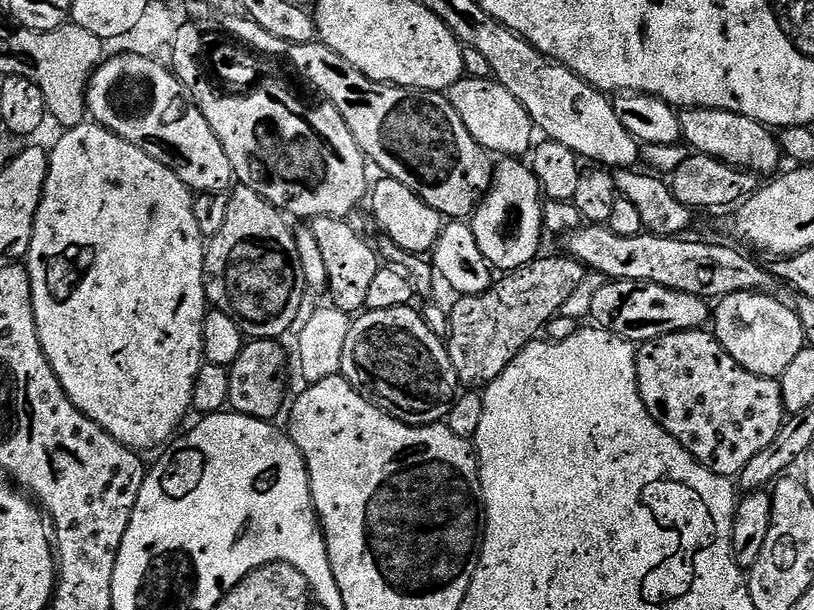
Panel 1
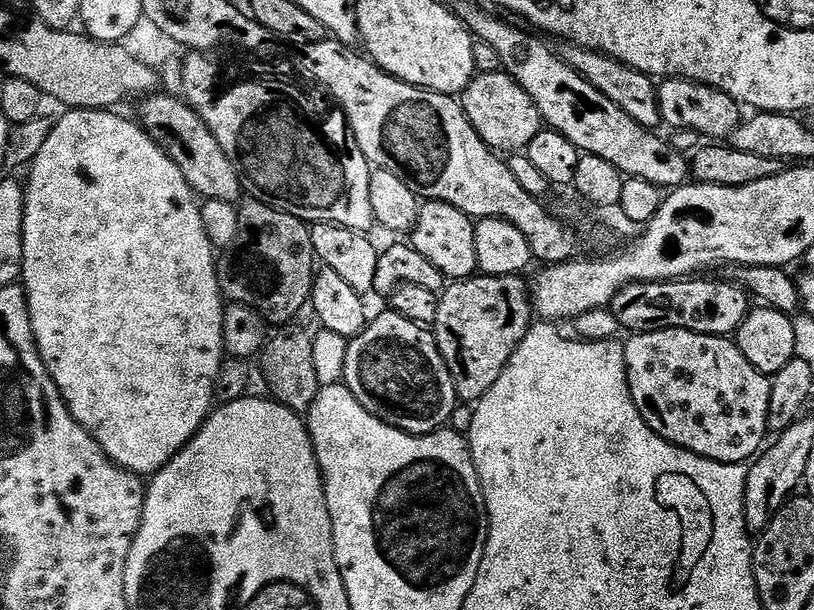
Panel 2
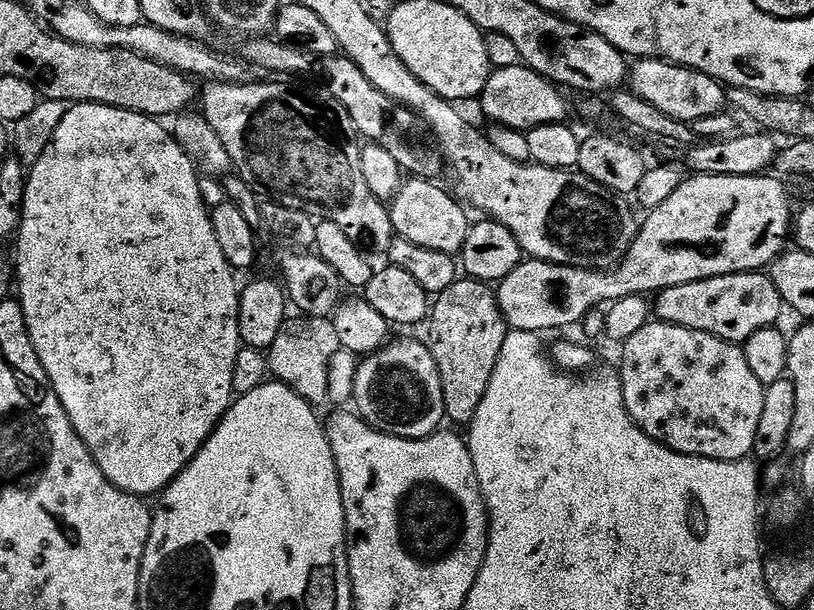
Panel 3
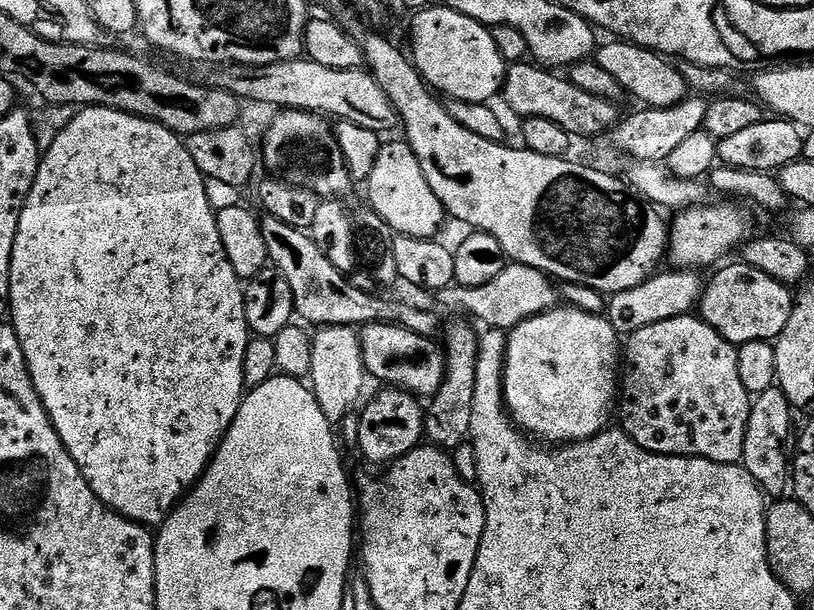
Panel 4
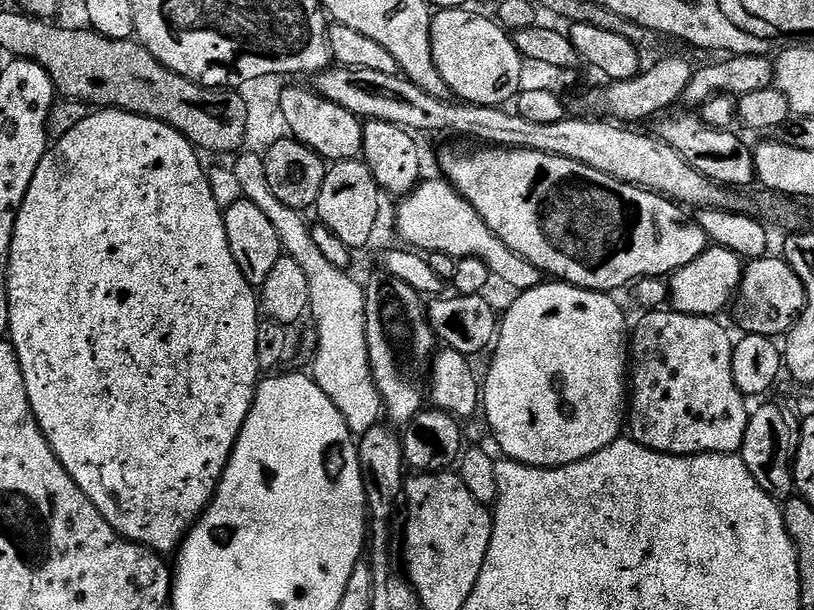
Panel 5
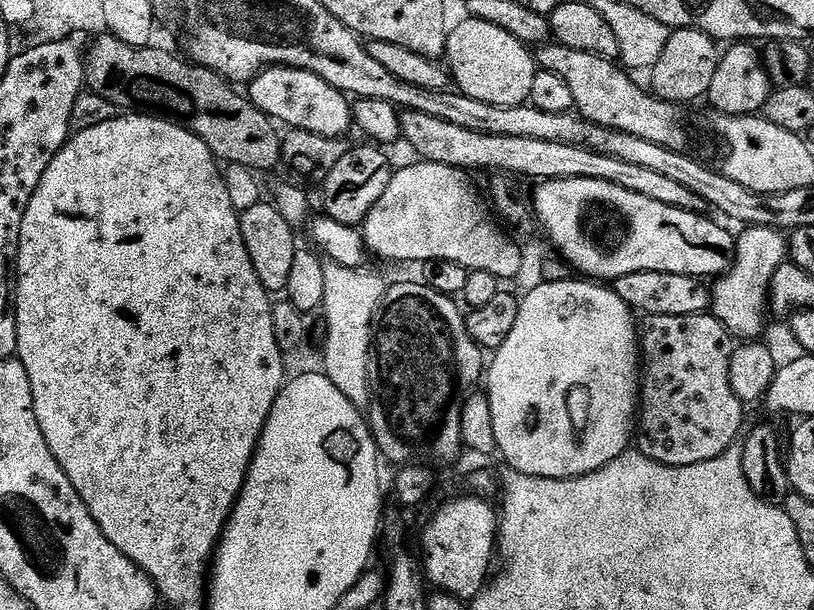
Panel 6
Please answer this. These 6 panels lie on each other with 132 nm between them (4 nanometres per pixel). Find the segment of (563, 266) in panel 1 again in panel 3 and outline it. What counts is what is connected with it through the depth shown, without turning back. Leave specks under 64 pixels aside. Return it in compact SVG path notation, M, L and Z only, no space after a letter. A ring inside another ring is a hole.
M458 278L435 297L430 308L427 326L426 343L434 354L439 377L442 378L445 417L450 422L452 420L456 424L466 426L471 423L479 403L485 397L486 388L490 386L490 374L494 374L494 366L498 366L498 354L502 354L502 342L506 342L510 331L496 301L495 291L483 281Z

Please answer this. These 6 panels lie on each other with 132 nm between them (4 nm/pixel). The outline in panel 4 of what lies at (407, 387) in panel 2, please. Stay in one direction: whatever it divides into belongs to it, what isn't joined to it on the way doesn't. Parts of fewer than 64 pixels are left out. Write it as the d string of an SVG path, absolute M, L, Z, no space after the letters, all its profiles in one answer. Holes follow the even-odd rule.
M391 386L383 389L368 405L363 405L364 413L360 416L360 452L372 464L384 464L383 466L391 466L391 464L405 456L410 450L421 447L422 441L425 439L425 405L413 393L406 392L402 388L394 388Z

